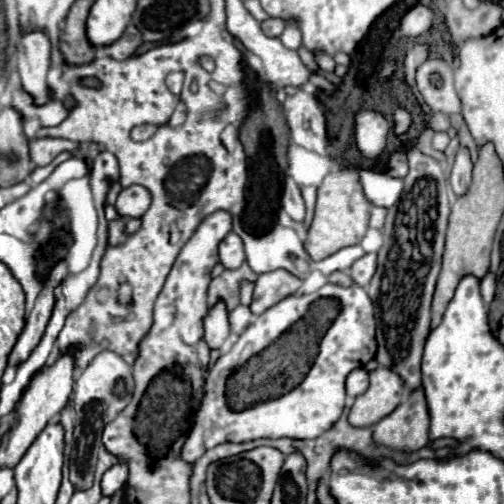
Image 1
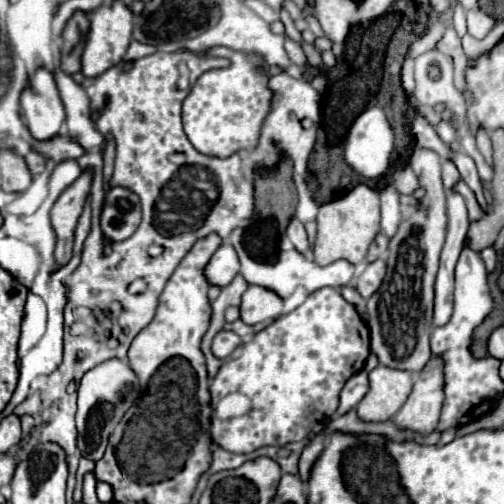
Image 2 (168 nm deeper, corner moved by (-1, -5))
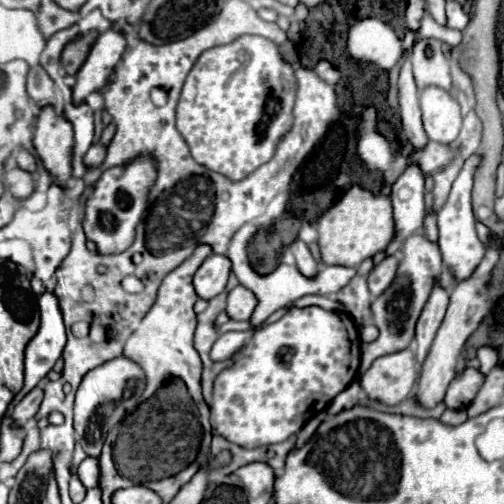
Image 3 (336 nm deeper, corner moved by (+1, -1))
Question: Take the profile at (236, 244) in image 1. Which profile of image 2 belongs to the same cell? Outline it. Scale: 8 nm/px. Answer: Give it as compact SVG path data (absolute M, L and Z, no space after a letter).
M224 243L218 247L218 251L208 261L208 265L204 269L204 277L210 285L226 287L228 283L232 283L238 269L240 269L240 261L238 261L234 247L230 243Z

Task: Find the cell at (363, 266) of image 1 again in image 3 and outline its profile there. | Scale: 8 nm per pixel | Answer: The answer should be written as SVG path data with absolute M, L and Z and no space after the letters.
M384 257L378 265L374 265L374 269L368 275L368 289L370 293L376 297L384 291L384 287L388 287L388 283L392 283L392 275L396 275L396 257Z

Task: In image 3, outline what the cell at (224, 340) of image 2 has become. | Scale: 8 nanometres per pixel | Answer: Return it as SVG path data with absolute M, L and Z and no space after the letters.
M228 331L228 333L222 333L216 343L212 345L212 351L210 351L210 359L212 361L224 361L224 359L230 359L240 347L246 345L246 341L252 337L252 331Z

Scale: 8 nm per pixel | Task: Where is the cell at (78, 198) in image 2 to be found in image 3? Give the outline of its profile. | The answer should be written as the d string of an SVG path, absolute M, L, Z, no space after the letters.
M92 145L88 149L88 153L84 155L84 165L86 169L94 169L94 167L100 167L102 161L104 161L104 155L106 155L106 147L104 145Z

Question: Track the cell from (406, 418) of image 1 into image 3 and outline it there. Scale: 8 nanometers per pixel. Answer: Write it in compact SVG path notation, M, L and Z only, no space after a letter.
M488 249L482 263L478 265L478 269L474 271L472 279L456 285L450 293L450 305L448 305L448 311L446 311L446 317L444 317L444 323L440 325L438 333L436 333L436 339L424 359L424 365L422 365L422 371L418 375L418 391L416 391L416 403L424 409L432 409L436 407L438 403L442 403L444 395L446 395L446 389L450 385L450 381L454 379L456 375L456 363L458 363L458 357L460 357L460 351L466 343L466 339L470 337L470 333L480 325L480 321L484 319L484 315L488 313L488 303L486 303L486 289L488 289L488 281L490 281L490 271L492 267L496 265L498 261L498 251L496 249Z

